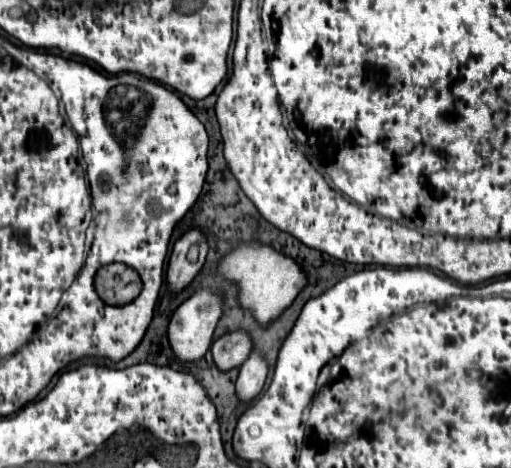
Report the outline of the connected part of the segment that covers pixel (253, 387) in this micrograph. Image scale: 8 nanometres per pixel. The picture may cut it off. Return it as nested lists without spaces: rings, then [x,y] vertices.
[[[252,352],[248,356],[248,360],[240,366],[240,374],[236,380],[236,396],[240,402],[252,402],[254,398],[258,398],[258,394],[264,388],[268,376],[268,366],[266,360],[262,358],[262,354]]]

